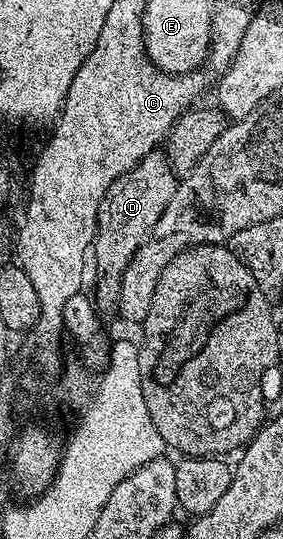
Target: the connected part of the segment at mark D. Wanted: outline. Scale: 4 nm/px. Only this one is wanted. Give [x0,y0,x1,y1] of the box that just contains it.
[91,151,178,310]

